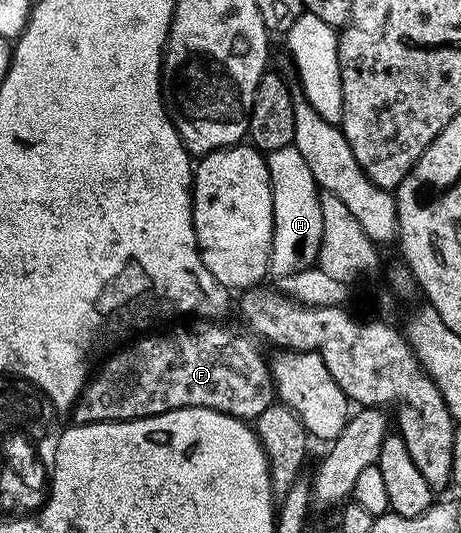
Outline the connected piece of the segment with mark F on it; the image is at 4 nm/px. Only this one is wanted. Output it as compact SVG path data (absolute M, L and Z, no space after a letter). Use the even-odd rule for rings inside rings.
M185 321L182 323L185 323L182 327L173 327L170 331L158 330L156 333L142 334L128 345L114 350L92 372L89 382L85 384L80 397L73 404L72 422L77 425L126 423L132 419L155 417L184 407L215 409L236 419L257 420L259 413L263 413L263 409L267 409L275 401L273 372L267 359L261 356L260 349L247 336L224 327L224 322Z

